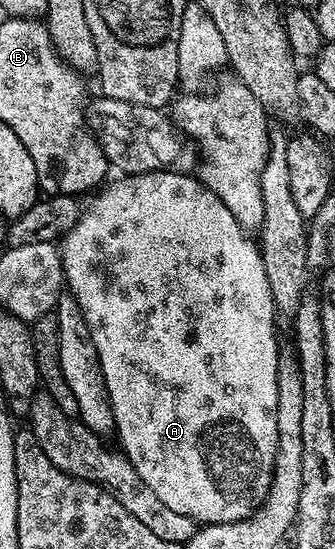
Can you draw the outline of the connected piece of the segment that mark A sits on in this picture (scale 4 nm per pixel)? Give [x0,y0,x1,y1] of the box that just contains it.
[61,171,281,526]

